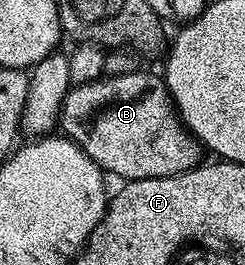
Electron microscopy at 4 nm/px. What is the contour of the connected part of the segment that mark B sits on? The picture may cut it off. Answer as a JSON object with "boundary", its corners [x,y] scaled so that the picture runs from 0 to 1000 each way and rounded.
{"boundary":[[[567,260],[502,287],[420,291],[388,313],[322,313],[290,325],[253,389],[245,494],[290,525],[420,649],[486,660],[486,679],[600,675],[604,668],[702,668],[804,630],[829,611],[833,558],[743,464],[710,374],[678,332],[657,279]]]}

